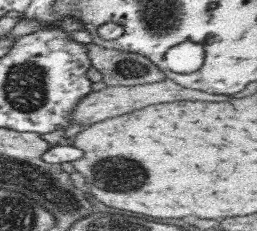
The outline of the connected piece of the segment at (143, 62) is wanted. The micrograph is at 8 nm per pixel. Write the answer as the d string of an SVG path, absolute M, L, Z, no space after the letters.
M92 41L85 44L87 58L102 75L106 86L134 86L163 80L168 74L138 53L103 48Z

